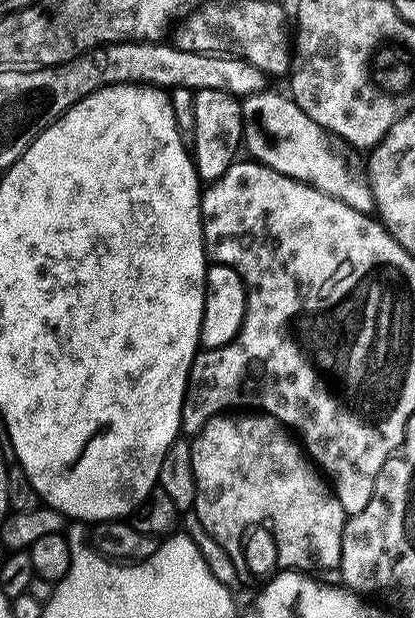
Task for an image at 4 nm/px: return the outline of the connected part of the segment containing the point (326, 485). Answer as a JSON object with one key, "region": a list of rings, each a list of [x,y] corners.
{"region":[[[221,414],[211,416],[203,424],[199,432],[191,437],[192,465],[194,466],[194,482],[196,483],[196,502],[194,513],[200,524],[216,539],[216,544],[232,559],[232,564],[240,572],[249,572],[252,576],[264,576],[277,570],[312,570],[308,568],[340,567],[340,551],[342,550],[342,534],[346,523],[346,513],[342,510],[342,502],[338,502],[331,483],[318,471],[317,465],[306,455],[305,449],[295,439],[288,440],[290,432],[279,420],[267,414]]]}

